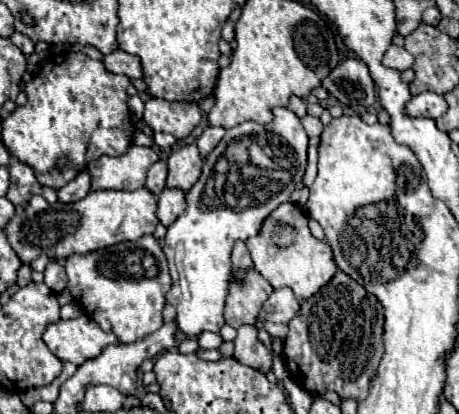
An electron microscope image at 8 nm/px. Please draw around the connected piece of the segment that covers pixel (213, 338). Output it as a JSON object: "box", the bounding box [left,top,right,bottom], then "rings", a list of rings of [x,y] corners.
{"box":[197,332,223,350],"rings":[[[203,332],[203,334],[197,338],[197,342],[199,342],[199,348],[211,350],[211,348],[219,348],[219,346],[223,344],[223,338],[221,338],[219,334],[215,334],[215,332]]]}

